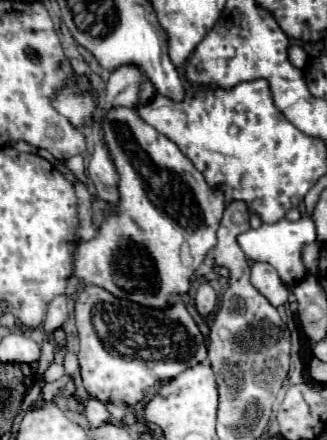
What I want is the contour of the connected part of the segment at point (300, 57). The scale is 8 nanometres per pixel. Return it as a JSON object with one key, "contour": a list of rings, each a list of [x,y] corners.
{"contour":[[[290,43],[290,47],[288,47],[288,57],[290,57],[290,63],[294,65],[294,67],[304,67],[304,63],[306,63],[306,53],[304,53],[304,49],[300,47],[300,45],[294,45],[294,43]]]}

